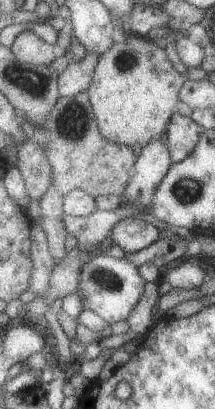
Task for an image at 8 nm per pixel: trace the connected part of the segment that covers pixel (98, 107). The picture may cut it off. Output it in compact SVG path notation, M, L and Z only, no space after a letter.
M128 34L124 42L114 44L106 53L100 55L96 64L87 92L99 132L110 143L130 147L138 143L144 147L150 141L161 140L179 104L179 91L186 78L173 68L165 50L148 39L149 36Z

